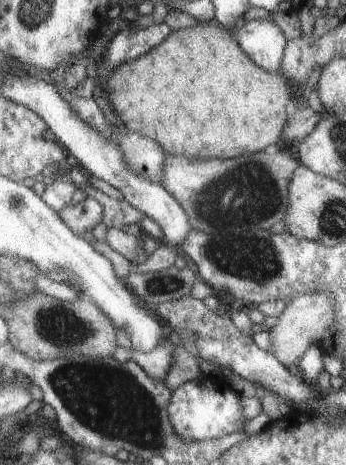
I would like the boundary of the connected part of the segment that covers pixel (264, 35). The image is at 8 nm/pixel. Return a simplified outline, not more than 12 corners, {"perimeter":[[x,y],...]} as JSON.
{"perimeter":[[249,17],[231,35],[254,65],[280,73],[287,42]]}

